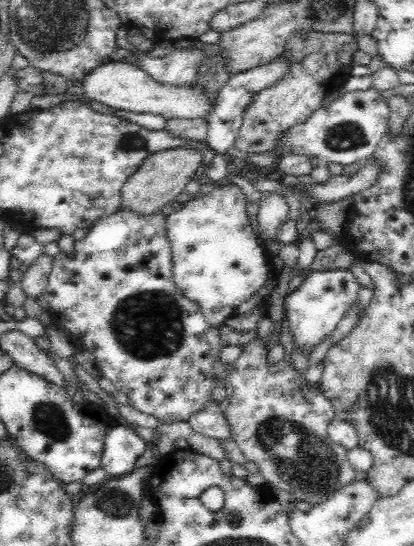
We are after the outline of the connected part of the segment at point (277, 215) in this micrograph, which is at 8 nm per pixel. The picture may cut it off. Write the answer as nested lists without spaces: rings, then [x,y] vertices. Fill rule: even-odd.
[[[264,193],[258,202],[260,211],[258,212],[258,232],[259,240],[267,248],[269,241],[277,240],[277,230],[281,224],[289,220],[289,208],[282,195],[276,193]]]

